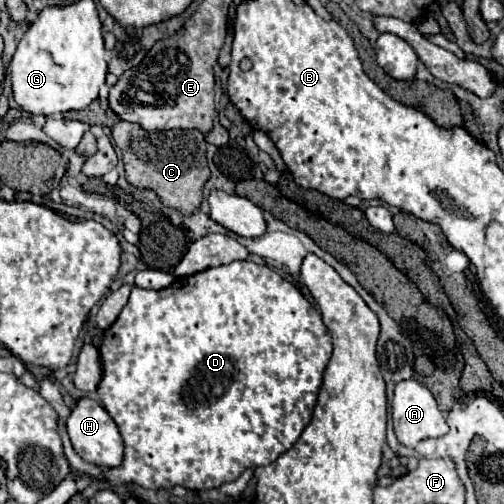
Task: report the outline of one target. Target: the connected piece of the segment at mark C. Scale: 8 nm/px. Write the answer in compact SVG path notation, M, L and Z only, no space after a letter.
M119 120L113 126L113 140L123 152L125 178L135 188L153 190L163 206L175 208L181 214L193 214L203 200L203 186L209 180L209 168L205 160L205 136L199 130L179 132L147 132L137 124Z

